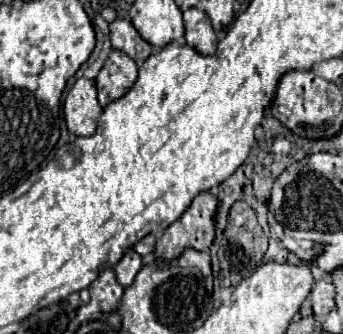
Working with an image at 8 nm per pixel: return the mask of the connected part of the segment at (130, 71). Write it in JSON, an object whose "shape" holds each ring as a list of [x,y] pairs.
{"shape":[[[112,50],[108,60],[104,62],[102,70],[96,76],[98,88],[98,102],[106,106],[108,102],[124,96],[138,78],[136,62],[120,50]]]}

